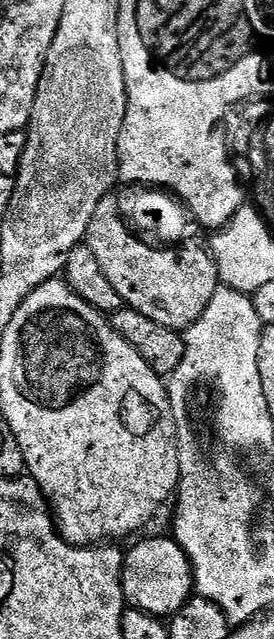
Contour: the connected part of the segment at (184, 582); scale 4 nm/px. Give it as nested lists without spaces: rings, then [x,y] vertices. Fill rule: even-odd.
[[[172,536],[149,537],[125,553],[121,586],[126,602],[132,608],[141,609],[153,617],[168,619],[194,596],[193,565],[183,547],[179,547],[179,543]]]

